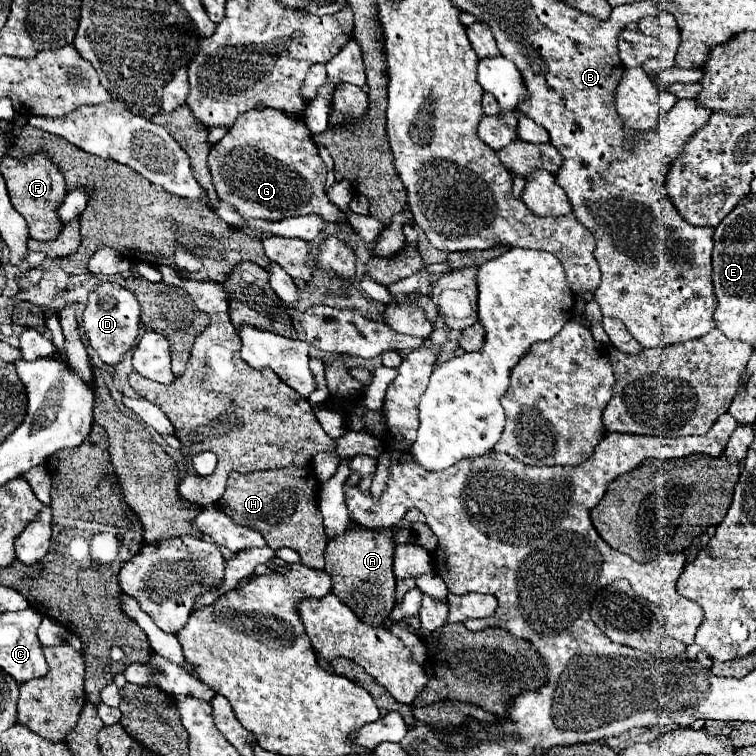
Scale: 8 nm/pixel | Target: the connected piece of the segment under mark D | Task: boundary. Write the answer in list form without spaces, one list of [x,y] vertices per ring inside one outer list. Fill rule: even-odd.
[[[101,283],[87,297],[87,307],[83,311],[83,331],[91,345],[91,349],[101,357],[103,363],[115,367],[123,361],[125,353],[135,347],[139,335],[141,319],[139,319],[139,303],[131,291],[123,289],[117,283]]]

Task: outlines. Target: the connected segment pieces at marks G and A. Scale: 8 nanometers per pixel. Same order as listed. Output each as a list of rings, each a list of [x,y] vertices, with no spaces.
[[[275,109],[243,113],[243,117],[239,117],[233,123],[227,135],[213,145],[209,153],[209,169],[217,197],[235,207],[235,211],[243,217],[243,221],[247,219],[281,221],[285,217],[307,215],[307,213],[321,215],[325,221],[333,223],[343,223],[347,219],[347,213],[343,213],[337,205],[333,205],[325,193],[327,167],[321,161],[315,143],[311,141],[311,131],[305,127],[305,123],[293,121]]]
[[[351,525],[343,535],[333,537],[325,549],[325,571],[333,579],[333,593],[347,603],[367,625],[385,625],[395,605],[393,575],[395,533],[391,529],[365,529]]]

